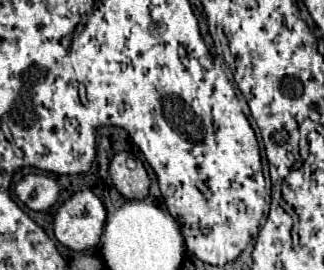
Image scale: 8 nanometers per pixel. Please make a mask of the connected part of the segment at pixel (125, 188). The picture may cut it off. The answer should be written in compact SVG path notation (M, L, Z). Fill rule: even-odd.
M117 153L111 161L109 173L115 189L127 199L143 199L149 193L149 177L141 161L137 161L135 169L127 167L127 153Z

